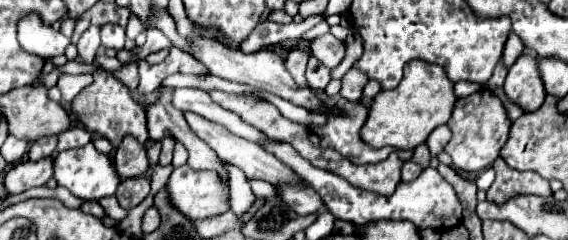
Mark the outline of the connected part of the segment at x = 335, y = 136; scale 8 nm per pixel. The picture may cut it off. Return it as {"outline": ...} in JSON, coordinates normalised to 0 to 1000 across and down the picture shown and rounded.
{"outline":[[[555,379],[558,404],[569,421],[572,446],[593,446],[604,463],[604,479],[586,479],[586,471],[572,471],[576,479],[576,513],[565,521],[565,529],[555,529],[555,521],[544,521],[544,538],[565,579],[565,613],[583,613],[590,629],[597,629],[607,663],[614,663],[618,679],[665,679],[678,667],[683,646],[692,633],[692,613],[680,608],[667,621],[653,621],[650,604],[643,604],[632,571],[632,546],[636,546],[636,521],[643,513],[643,488],[646,488],[646,446],[636,438],[636,429],[618,429],[611,413],[604,413],[600,396],[586,396],[579,404],[572,379]]]}

